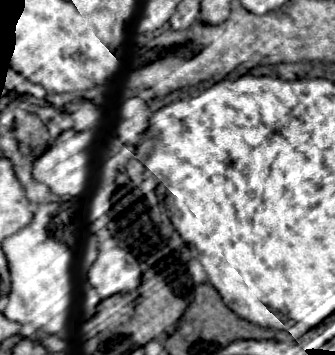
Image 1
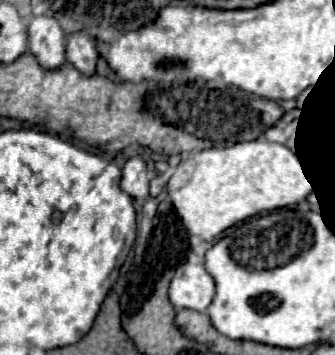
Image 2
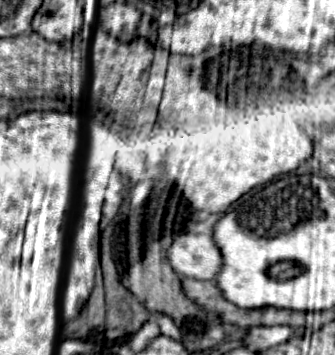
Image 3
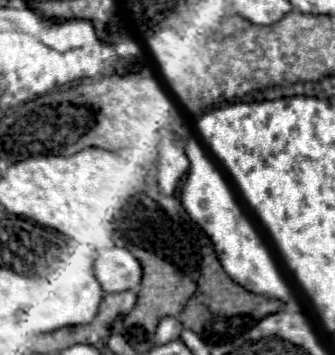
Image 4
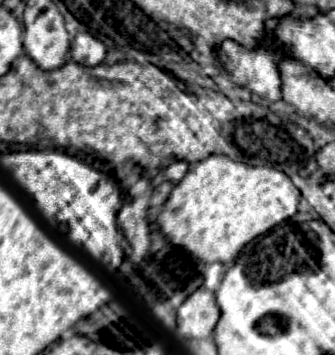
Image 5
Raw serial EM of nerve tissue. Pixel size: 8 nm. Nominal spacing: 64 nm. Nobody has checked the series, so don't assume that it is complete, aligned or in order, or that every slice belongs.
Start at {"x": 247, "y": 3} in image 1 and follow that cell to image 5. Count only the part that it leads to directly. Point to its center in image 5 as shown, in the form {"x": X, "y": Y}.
{"x": 1, "y": 46}

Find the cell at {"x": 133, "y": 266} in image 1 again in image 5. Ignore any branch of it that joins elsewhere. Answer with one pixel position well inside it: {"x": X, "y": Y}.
{"x": 197, "y": 316}

